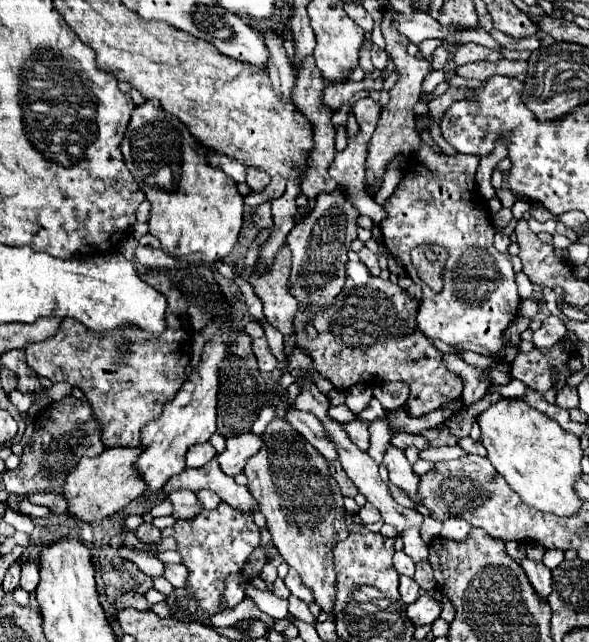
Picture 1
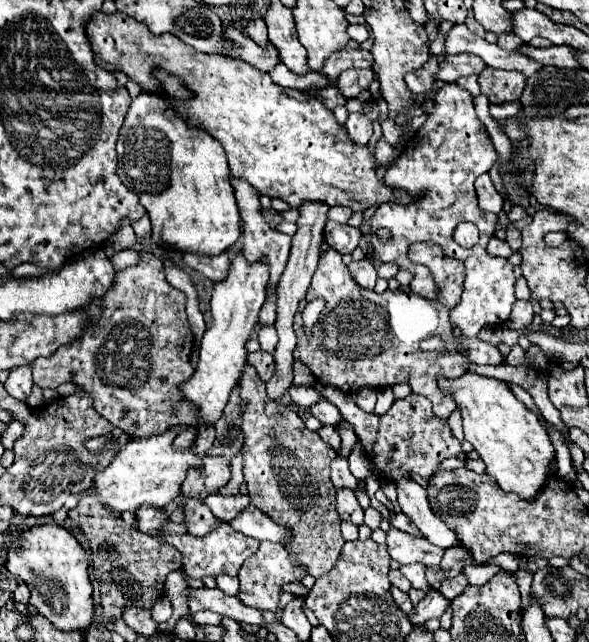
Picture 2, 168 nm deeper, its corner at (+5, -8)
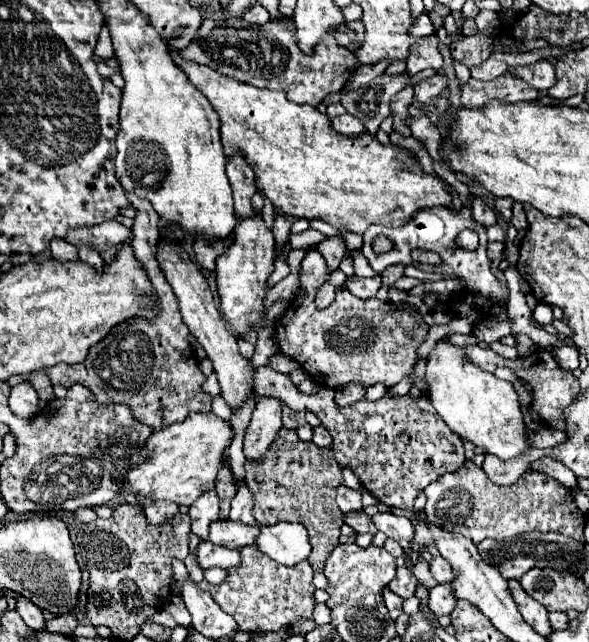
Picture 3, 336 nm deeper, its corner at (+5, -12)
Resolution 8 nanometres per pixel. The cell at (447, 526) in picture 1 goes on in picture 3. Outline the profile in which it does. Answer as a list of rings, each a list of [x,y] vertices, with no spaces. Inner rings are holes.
[[[448,582],[444,584],[436,584],[432,590],[430,590],[430,610],[436,614],[436,616],[444,616],[444,614],[450,614],[456,606],[456,598],[452,596],[452,588]]]

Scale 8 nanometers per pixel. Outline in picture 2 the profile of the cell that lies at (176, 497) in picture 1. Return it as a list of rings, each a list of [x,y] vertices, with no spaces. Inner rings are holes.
[[[190,500],[184,506],[184,512],[186,512],[184,524],[188,526],[188,532],[194,536],[206,536],[220,524],[220,520],[216,520],[216,516],[210,512],[210,508],[206,508],[202,500]]]

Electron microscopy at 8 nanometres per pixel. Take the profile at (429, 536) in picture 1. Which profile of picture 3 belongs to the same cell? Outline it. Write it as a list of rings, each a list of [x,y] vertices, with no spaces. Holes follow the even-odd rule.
[[[374,514],[372,516],[372,524],[376,526],[376,530],[384,532],[388,538],[394,538],[396,542],[399,542],[404,552],[406,552],[406,565],[412,570],[412,560],[410,560],[410,554],[412,554],[412,538],[414,538],[414,524],[412,520],[404,518],[404,516],[396,516],[396,514]]]

